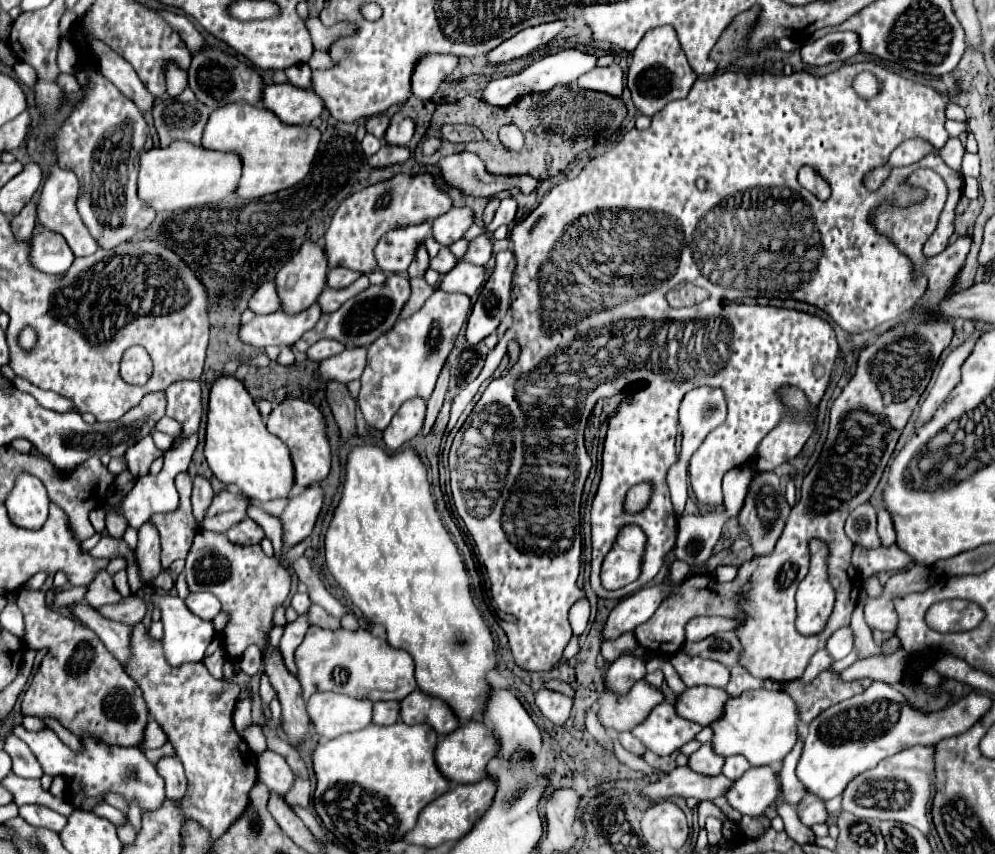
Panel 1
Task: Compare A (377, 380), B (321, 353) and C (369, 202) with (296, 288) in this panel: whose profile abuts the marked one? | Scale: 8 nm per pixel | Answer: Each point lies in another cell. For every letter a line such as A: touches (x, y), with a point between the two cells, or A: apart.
A: apart
B: apart
C: touches (325, 256)

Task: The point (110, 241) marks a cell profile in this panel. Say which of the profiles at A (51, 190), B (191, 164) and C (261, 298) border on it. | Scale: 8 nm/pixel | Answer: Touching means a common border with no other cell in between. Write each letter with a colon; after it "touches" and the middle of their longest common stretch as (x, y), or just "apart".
A: touches (77, 200)
B: touches (136, 184)
C: apart

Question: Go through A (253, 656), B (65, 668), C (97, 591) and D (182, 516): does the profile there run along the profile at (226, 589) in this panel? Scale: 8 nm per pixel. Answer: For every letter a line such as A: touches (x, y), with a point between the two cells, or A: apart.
A: touches (249, 646)
B: apart
C: apart
D: touches (191, 544)

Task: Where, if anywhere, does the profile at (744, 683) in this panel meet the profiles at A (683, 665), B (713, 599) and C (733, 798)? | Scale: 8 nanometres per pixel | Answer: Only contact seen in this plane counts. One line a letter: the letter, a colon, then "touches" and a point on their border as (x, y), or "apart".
A: touches (729, 678)
B: touches (750, 673)
C: apart

